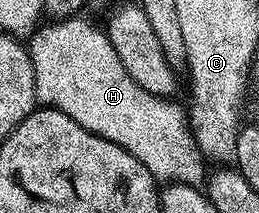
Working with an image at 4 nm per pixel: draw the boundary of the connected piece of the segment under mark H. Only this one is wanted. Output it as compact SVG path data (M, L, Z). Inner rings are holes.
M82 16L47 20L47 25L39 24L29 35L28 48L32 59L32 75L36 79L37 104L64 111L64 115L68 115L68 119L76 119L80 127L124 147L124 151L148 167L155 182L201 186L208 176L208 163L190 130L187 110L183 106L181 109L177 100L160 97L140 87L140 83L128 75L124 63L120 63L120 55L116 55L116 47L112 47L105 28L101 24L93 25Z

